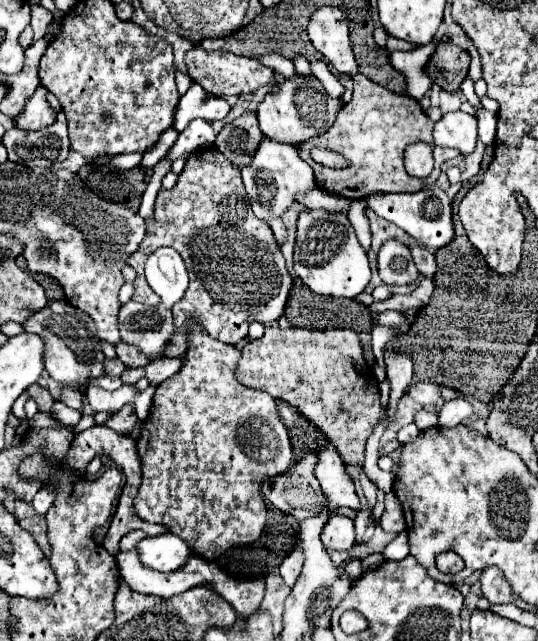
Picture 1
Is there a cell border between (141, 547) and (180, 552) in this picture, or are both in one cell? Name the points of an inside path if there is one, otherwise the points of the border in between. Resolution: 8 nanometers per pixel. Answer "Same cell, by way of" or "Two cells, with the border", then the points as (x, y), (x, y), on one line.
Same cell, by way of (162, 547)

